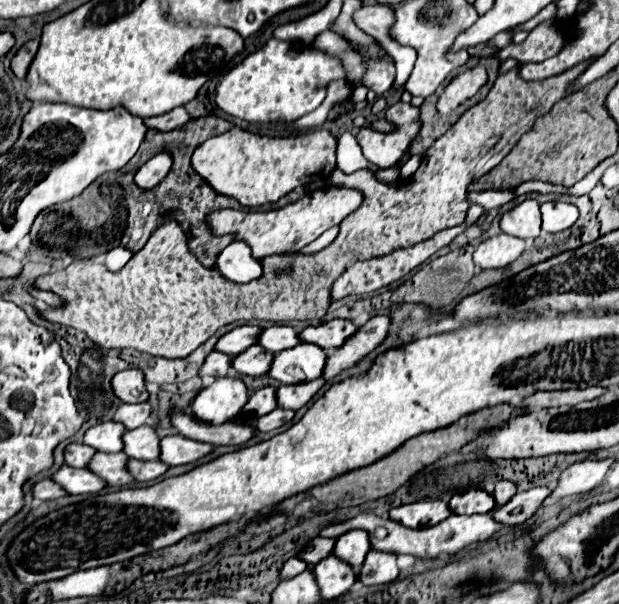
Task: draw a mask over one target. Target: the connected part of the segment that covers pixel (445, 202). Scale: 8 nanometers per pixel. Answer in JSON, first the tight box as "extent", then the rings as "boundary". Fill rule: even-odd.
{"extent":[34,59,592,359],"boundary":[[[592,59],[556,75],[548,77],[544,81],[524,81],[520,79],[520,65],[514,67],[512,71],[498,75],[494,87],[490,89],[488,97],[474,107],[470,107],[440,139],[434,141],[434,145],[424,153],[424,159],[414,173],[412,179],[404,183],[404,187],[394,187],[394,185],[384,185],[376,181],[374,173],[364,169],[356,171],[352,175],[344,175],[340,169],[334,169],[330,174],[331,185],[342,187],[356,187],[364,195],[362,205],[356,209],[356,213],[348,215],[342,225],[340,233],[334,239],[332,245],[326,249],[314,253],[314,255],[272,255],[268,259],[262,259],[264,265],[264,277],[246,283],[246,285],[236,285],[226,281],[216,269],[206,269],[198,263],[198,259],[188,251],[186,235],[180,229],[180,225],[172,219],[166,219],[164,225],[160,225],[154,233],[152,239],[146,243],[142,251],[132,255],[132,259],[120,269],[118,273],[110,273],[100,259],[86,259],[86,261],[74,261],[66,269],[48,273],[44,277],[38,277],[34,285],[44,291],[52,291],[64,299],[64,305],[58,309],[46,309],[42,311],[42,317],[50,323],[60,323],[60,325],[70,325],[82,333],[86,333],[94,343],[106,349],[124,349],[132,347],[136,351],[144,351],[150,355],[166,357],[166,359],[176,359],[176,357],[188,357],[196,347],[200,347],[206,339],[210,339],[220,327],[236,323],[236,321],[306,321],[306,319],[320,319],[326,315],[326,309],[330,305],[330,289],[332,283],[344,273],[344,269],[356,261],[372,259],[372,257],[384,257],[396,249],[402,247],[412,247],[420,241],[426,241],[434,237],[438,231],[460,225],[466,217],[468,209],[468,185],[496,167],[508,153],[510,149],[518,143],[518,139],[532,129],[534,121],[548,113],[556,101],[560,101],[566,93],[568,87],[574,79],[586,71],[586,67],[592,63]]]}

